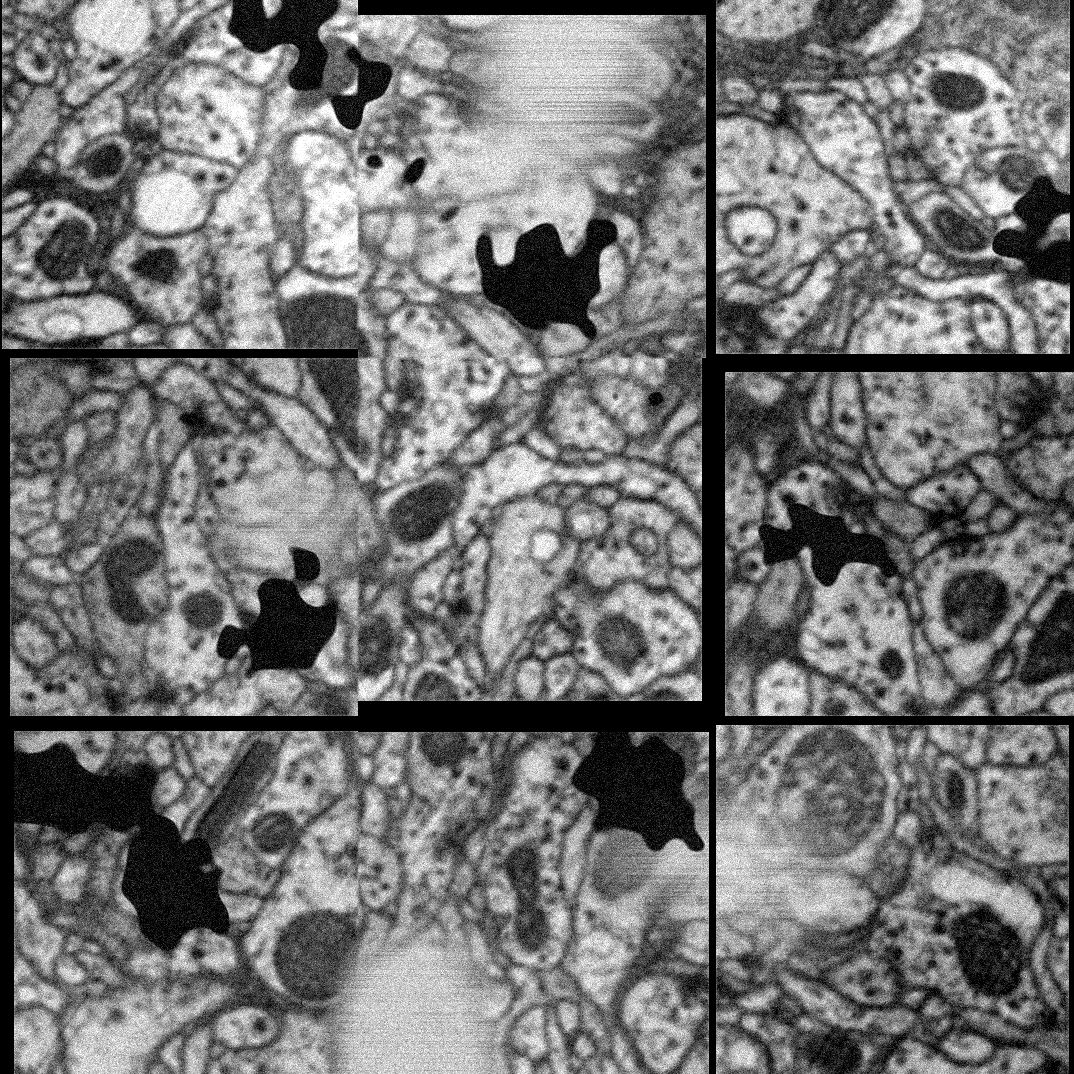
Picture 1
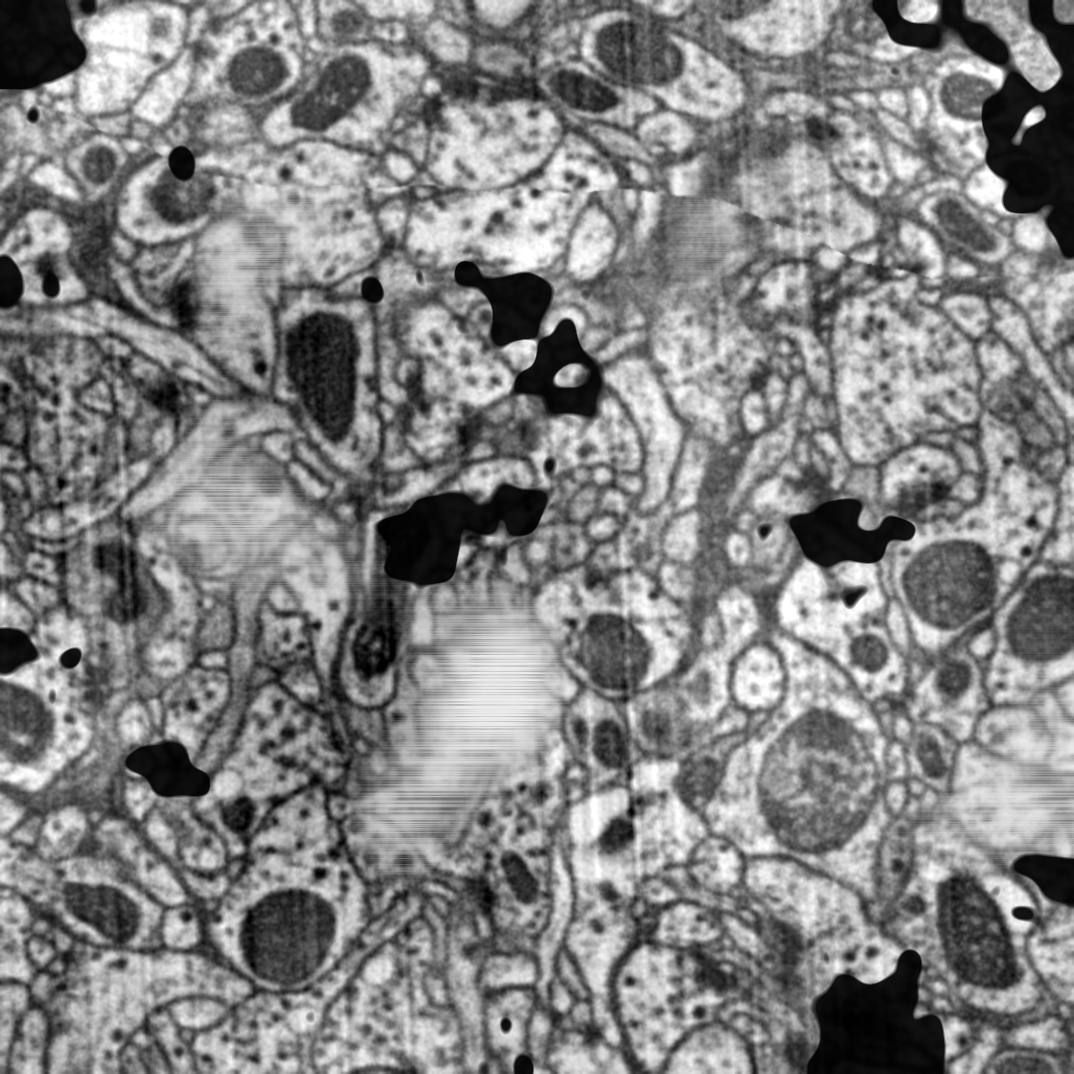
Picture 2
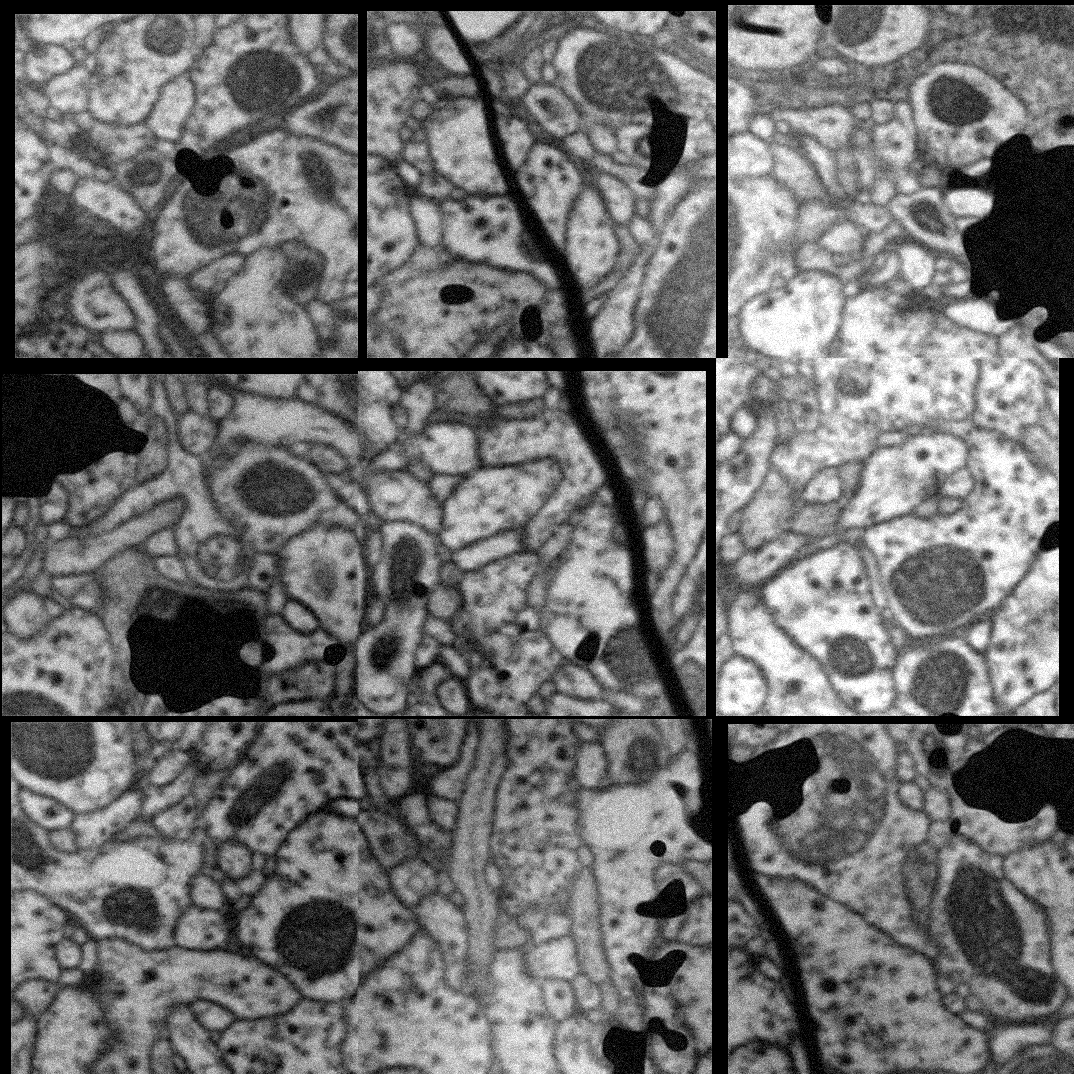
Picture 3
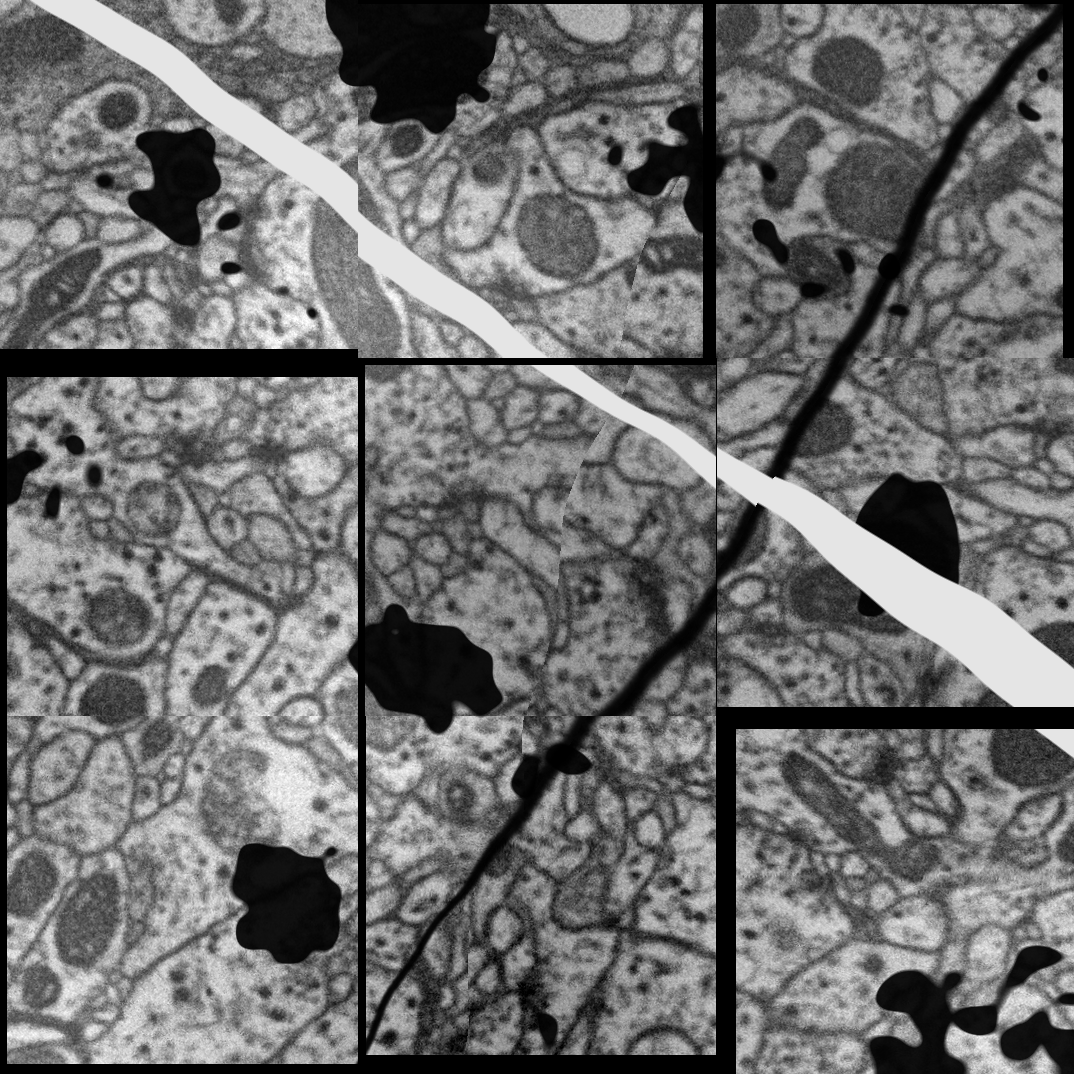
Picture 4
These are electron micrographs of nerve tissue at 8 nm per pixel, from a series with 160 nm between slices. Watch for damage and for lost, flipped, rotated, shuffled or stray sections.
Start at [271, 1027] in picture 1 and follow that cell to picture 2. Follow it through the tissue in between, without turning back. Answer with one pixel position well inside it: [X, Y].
[198, 1013]

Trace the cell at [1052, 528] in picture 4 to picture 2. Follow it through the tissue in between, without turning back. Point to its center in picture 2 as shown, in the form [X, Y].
[8, 619]

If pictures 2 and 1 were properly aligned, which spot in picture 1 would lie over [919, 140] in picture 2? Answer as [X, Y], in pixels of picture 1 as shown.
[899, 134]

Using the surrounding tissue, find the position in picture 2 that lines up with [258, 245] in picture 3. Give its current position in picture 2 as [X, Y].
[221, 233]

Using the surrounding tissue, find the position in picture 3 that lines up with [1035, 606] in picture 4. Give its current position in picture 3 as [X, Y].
[51, 676]

